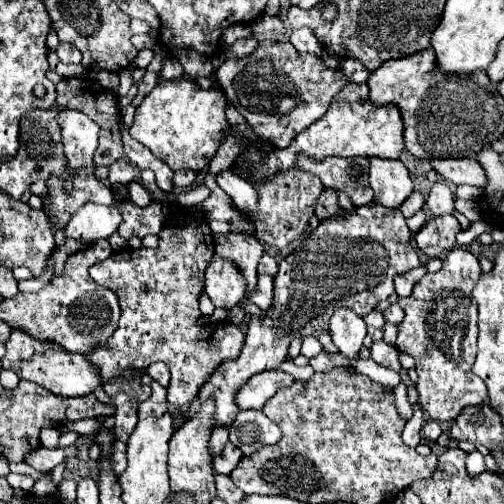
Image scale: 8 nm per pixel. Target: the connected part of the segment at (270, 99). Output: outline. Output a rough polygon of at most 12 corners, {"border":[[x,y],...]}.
{"border":[[290,41],[226,59],[216,79],[278,149],[350,83]]}

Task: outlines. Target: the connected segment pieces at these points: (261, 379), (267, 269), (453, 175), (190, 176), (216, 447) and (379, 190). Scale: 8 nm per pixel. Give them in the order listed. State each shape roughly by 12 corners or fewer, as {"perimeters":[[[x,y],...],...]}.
{"perimeters":[[[280,369],[256,373],[236,393],[238,409],[262,409],[294,377]],[[262,255],[258,275],[274,277],[278,263],[270,255]],[[432,159],[438,175],[454,185],[486,187],[476,159]],[[176,171],[174,187],[190,187],[196,181],[192,171]],[[230,425],[214,429],[210,447],[214,457],[228,443]],[[370,157],[374,203],[400,207],[414,191],[400,159]]]}

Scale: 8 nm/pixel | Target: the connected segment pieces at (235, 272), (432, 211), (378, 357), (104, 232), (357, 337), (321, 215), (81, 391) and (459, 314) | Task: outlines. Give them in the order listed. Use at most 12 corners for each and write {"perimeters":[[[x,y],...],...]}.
{"perimeters":[[[214,255],[204,289],[216,307],[232,309],[246,293],[234,261]],[[432,185],[424,209],[430,217],[454,213],[454,193]],[[374,341],[370,357],[382,367],[402,371],[398,349]],[[86,203],[64,233],[96,243],[116,233],[116,207]],[[352,309],[330,317],[330,335],[342,355],[358,359],[366,323]],[[324,189],[316,203],[318,219],[340,215],[334,189]],[[12,329],[2,369],[60,397],[104,385],[84,355]],[[476,255],[398,299],[396,347],[414,357],[420,407],[454,421],[488,397],[472,373]]]}

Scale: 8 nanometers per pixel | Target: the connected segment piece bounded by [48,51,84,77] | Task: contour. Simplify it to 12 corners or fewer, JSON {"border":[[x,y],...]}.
{"border":[[48,51],[50,69],[62,77],[80,77],[82,65],[64,65],[56,51]]}

